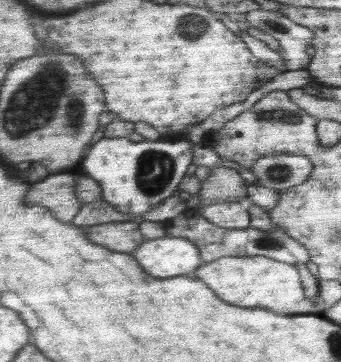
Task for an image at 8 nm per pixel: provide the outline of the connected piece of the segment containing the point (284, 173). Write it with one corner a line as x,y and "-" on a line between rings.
270,153
259,157
250,170
258,178
260,186
284,192
304,183
312,168
312,162
306,156

